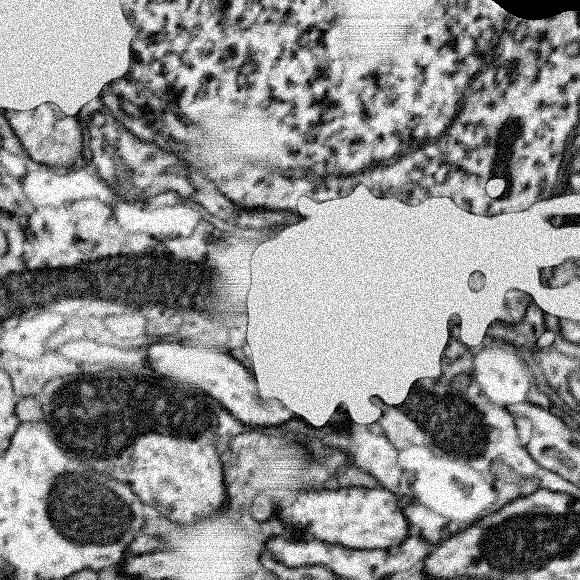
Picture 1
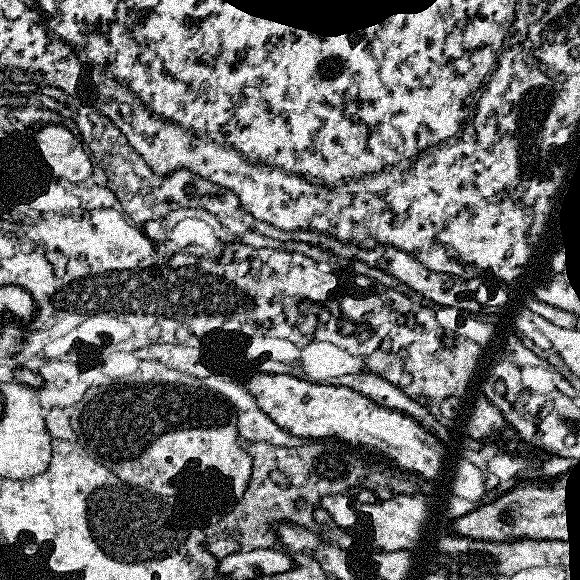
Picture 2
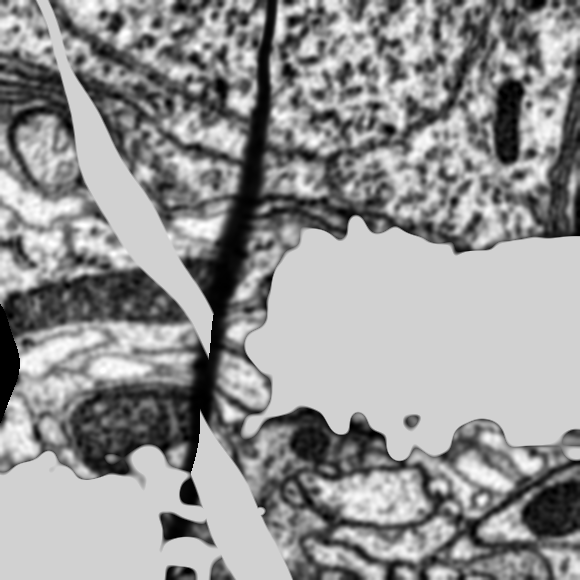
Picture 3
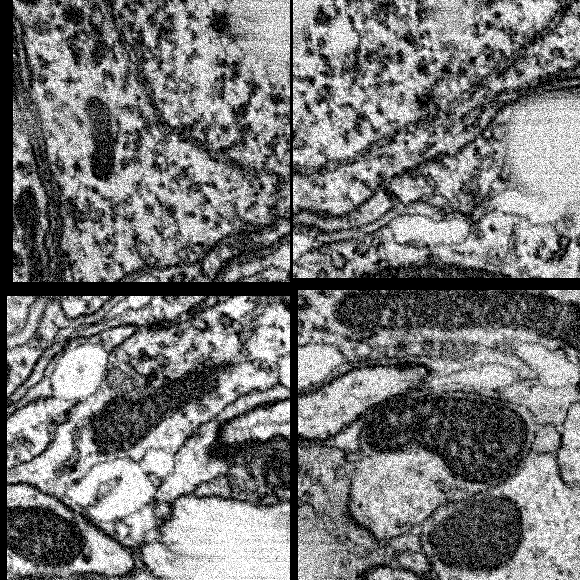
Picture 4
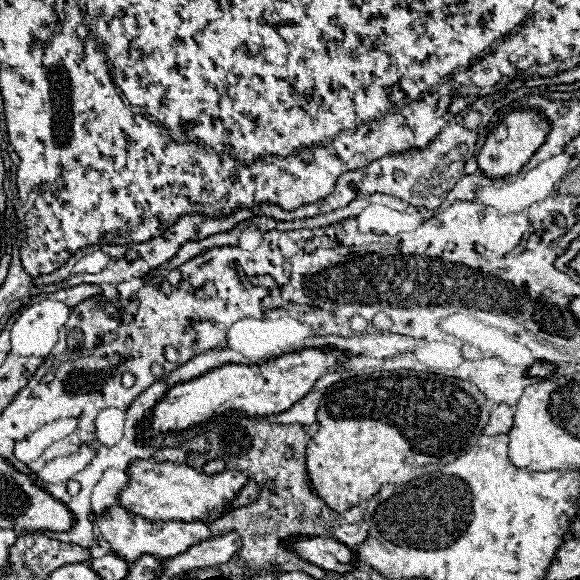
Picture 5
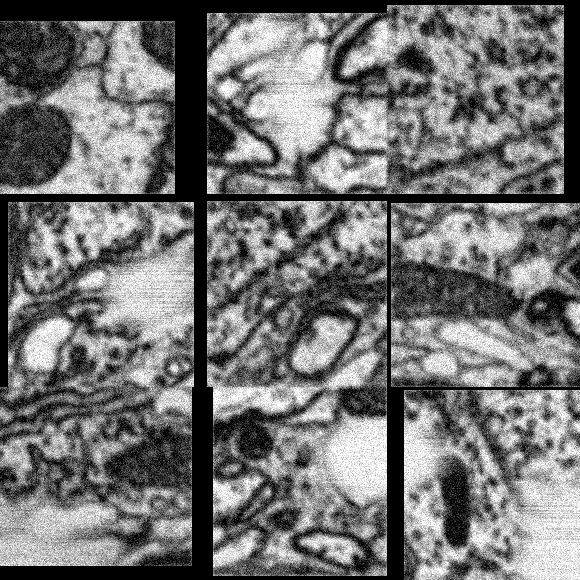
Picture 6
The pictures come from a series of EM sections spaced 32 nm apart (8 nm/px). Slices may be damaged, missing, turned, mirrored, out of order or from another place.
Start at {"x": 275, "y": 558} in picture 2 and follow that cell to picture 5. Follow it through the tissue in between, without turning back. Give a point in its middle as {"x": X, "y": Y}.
{"x": 331, "y": 555}

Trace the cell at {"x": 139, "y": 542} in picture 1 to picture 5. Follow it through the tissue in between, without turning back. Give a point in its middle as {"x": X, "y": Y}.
{"x": 350, "y": 535}

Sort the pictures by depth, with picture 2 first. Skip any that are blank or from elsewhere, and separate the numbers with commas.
2, 6, 5, 3, 4, 1

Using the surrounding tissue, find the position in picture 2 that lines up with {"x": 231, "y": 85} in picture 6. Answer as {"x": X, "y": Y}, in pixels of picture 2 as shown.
{"x": 497, "y": 462}

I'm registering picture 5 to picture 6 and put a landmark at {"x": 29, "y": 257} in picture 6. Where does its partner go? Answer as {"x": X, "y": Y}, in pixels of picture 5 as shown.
{"x": 28, "y": 239}

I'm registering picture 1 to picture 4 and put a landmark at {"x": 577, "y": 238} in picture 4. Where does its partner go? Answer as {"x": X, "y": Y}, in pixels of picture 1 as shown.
{"x": 10, "y": 217}

